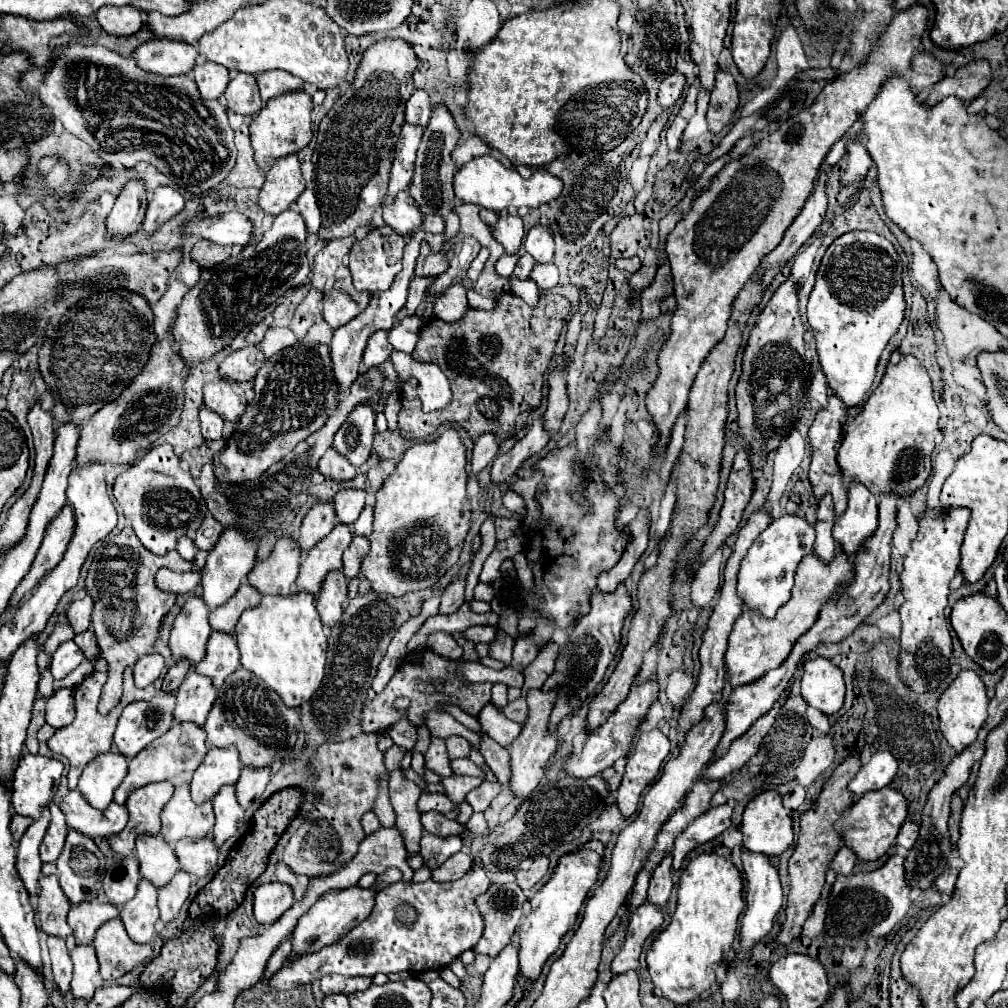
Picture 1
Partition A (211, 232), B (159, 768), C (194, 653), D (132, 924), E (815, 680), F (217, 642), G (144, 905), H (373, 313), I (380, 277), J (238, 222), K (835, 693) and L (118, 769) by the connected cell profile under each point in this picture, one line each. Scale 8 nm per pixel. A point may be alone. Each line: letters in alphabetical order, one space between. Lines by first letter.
A J
B
C
D G
E K
F
H
I
L

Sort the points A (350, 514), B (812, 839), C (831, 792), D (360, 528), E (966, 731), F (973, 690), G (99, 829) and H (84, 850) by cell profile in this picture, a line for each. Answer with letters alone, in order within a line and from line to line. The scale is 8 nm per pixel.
A
B C
D
E F
G
H

